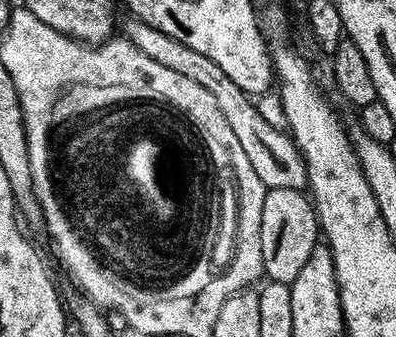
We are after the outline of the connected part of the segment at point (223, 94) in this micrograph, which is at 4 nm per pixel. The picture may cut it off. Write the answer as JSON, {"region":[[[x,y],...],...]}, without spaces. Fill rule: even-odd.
{"region":[[[131,16],[128,19],[124,26],[122,23],[122,37],[131,41],[141,52],[145,52],[149,60],[157,60],[157,64],[161,64],[162,67],[171,68],[181,76],[189,76],[189,80],[201,84],[201,88],[205,88],[205,92],[209,92],[209,96],[217,100],[225,120],[229,120],[229,128],[233,128],[242,150],[245,151],[245,160],[253,164],[253,172],[257,172],[257,176],[268,190],[303,190],[307,186],[307,161],[303,159],[303,153],[297,148],[294,138],[286,129],[278,130],[277,127],[271,126],[270,120],[251,103],[254,102],[252,95],[237,88],[237,84],[233,84],[233,80],[229,80],[229,76],[225,76],[224,70],[215,61],[209,60],[209,56],[173,40],[173,36],[165,36],[165,32],[157,32],[157,28],[145,24],[139,18]]]}

